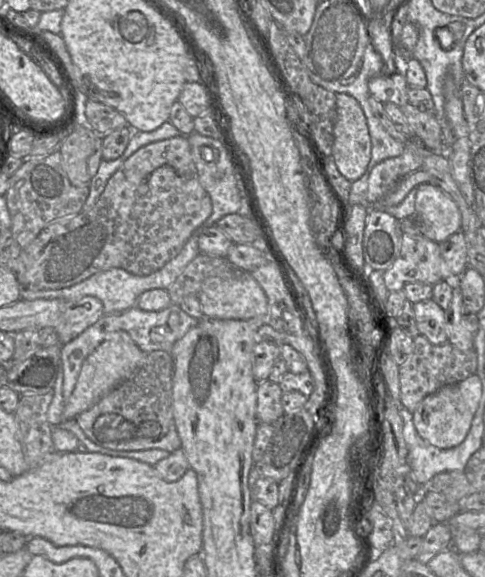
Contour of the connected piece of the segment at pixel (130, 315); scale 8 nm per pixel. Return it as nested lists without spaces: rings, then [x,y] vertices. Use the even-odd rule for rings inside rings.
[[[200,229],[192,234],[183,246],[182,250],[174,258],[168,261],[162,268],[147,276],[137,276],[121,268],[111,268],[98,272],[68,288],[31,290],[29,288],[22,287],[21,299],[23,300],[33,301],[37,299],[61,299],[64,301],[73,301],[79,300],[86,296],[93,296],[102,302],[105,312],[105,314],[97,322],[84,330],[75,339],[61,345],[59,370],[54,386],[54,396],[47,411],[47,419],[52,426],[58,426],[62,422],[62,412],[65,405],[63,396],[63,376],[65,376],[66,371],[64,369],[63,373],[64,364],[62,360],[62,350],[66,346],[72,344],[73,346],[76,346],[76,349],[80,347],[79,350],[75,351],[75,355],[78,357],[87,357],[91,354],[92,349],[95,349],[98,344],[100,345],[102,343],[101,337],[106,332],[107,334],[105,336],[107,338],[108,334],[122,330],[126,331],[136,345],[146,354],[152,351],[160,350],[170,352],[175,342],[181,339],[189,329],[199,323],[201,319],[193,318],[177,305],[172,304],[169,307],[159,311],[144,311],[135,306],[139,296],[143,292],[151,289],[167,289],[183,272],[186,266],[200,254],[198,248],[199,236]],[[154,328],[157,328],[157,332],[163,336],[162,342],[156,343],[152,341],[150,333]]]

